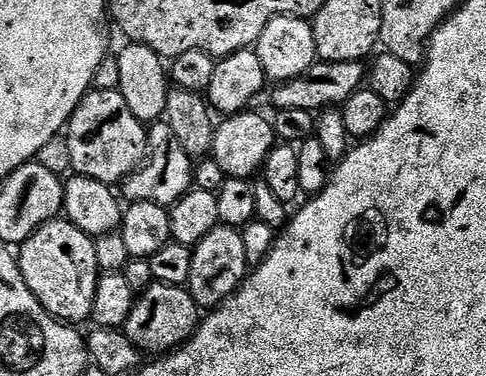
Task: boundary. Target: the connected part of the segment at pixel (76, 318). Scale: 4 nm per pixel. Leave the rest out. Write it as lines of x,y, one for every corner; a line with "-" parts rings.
65,220
44,223
21,243
16,257
22,279
53,318
67,324
87,321
92,312
100,271
96,264
94,238

